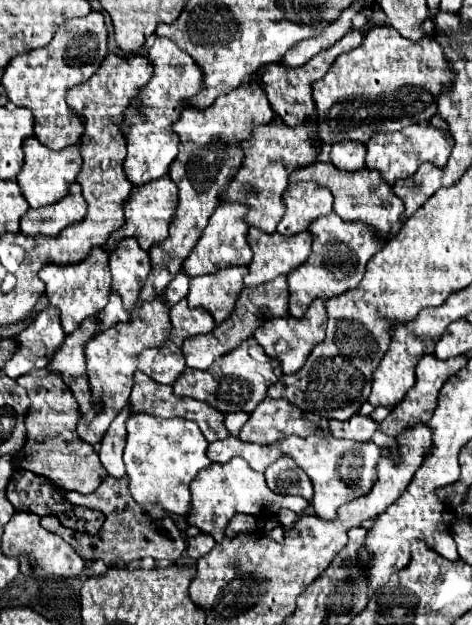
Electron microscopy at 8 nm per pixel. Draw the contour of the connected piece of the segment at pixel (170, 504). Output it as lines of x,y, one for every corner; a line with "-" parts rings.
133,415
127,421
127,445
123,461
129,475
129,489
137,503
157,503
169,513
185,515
191,507
189,485
195,475
209,467
207,441
195,421
159,419
153,415

